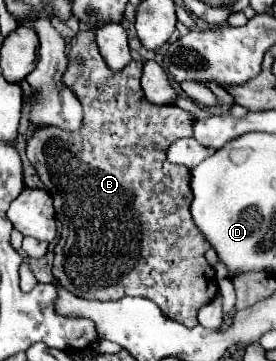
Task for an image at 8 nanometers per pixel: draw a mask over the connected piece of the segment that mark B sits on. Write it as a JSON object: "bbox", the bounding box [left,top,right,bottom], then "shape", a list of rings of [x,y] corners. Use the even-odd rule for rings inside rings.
{"bbox":[26,31,218,328],"shape":[[[78,31],[70,41],[68,67],[62,81],[74,93],[80,93],[84,125],[78,131],[30,125],[26,155],[38,171],[40,181],[50,191],[58,219],[64,231],[68,231],[64,263],[60,263],[60,255],[54,257],[52,275],[56,281],[72,295],[90,301],[118,301],[126,295],[146,297],[154,301],[168,319],[192,328],[198,325],[196,315],[200,307],[210,303],[218,293],[218,285],[214,269],[204,259],[208,243],[190,215],[190,171],[168,163],[166,149],[174,139],[192,137],[196,117],[174,105],[150,103],[140,87],[140,77],[140,61],[132,61],[122,73],[112,73],[96,47],[94,31]],[[76,57],[84,59],[84,67],[78,65]]]}

